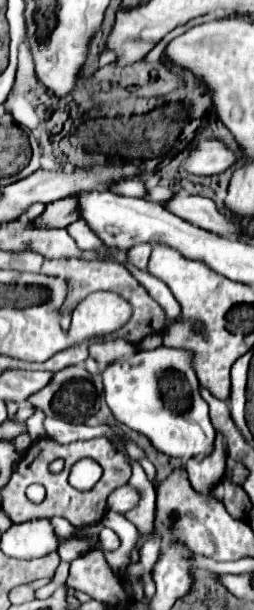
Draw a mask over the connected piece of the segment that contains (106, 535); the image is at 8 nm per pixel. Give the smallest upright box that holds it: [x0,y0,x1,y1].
[100,528,120,550]

